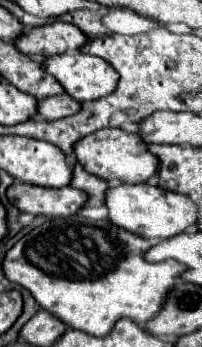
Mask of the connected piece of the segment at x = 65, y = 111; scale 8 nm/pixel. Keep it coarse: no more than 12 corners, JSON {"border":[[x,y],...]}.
{"border":[[68,94],[40,100],[38,114],[46,120],[74,116],[82,102]]}

